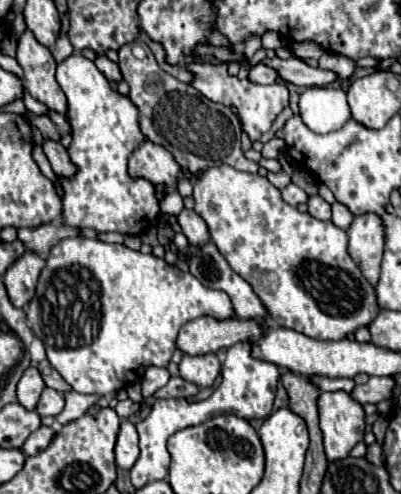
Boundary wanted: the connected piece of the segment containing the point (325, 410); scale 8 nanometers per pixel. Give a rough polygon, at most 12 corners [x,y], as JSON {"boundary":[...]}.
{"boundary":[[343,390],[317,406],[327,458],[363,440],[363,406]]}

